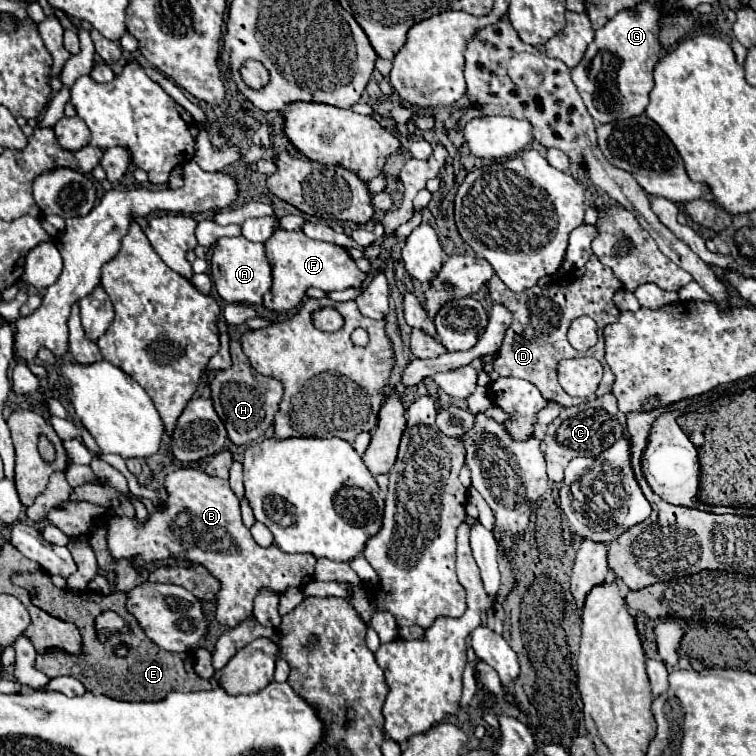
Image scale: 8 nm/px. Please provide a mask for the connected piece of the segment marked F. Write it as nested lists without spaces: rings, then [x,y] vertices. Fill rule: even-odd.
[[[279,229],[267,245],[269,263],[273,263],[273,287],[271,293],[265,295],[265,307],[275,313],[287,313],[295,305],[301,303],[307,287],[319,287],[323,291],[339,291],[349,287],[361,287],[365,281],[365,273],[361,273],[349,253],[333,243],[323,243],[309,239],[303,231],[285,231]]]

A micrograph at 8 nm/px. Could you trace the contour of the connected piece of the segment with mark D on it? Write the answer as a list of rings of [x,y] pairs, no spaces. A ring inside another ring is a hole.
[[[591,255],[591,259],[587,261],[587,265],[583,269],[577,269],[575,273],[567,273],[563,275],[559,281],[553,281],[545,287],[531,287],[527,291],[521,293],[513,293],[511,289],[507,289],[507,285],[503,285],[503,281],[499,281],[499,277],[493,277],[489,281],[489,293],[493,301],[503,303],[505,307],[509,307],[513,311],[513,323],[505,333],[503,345],[499,349],[499,353],[495,355],[493,361],[493,369],[501,375],[501,377],[519,377],[525,381],[531,381],[547,401],[555,401],[563,407],[577,406],[577,397],[567,395],[559,381],[557,381],[557,363],[565,357],[579,357],[579,355],[591,355],[595,359],[601,361],[603,365],[603,381],[597,389],[597,397],[611,393],[611,385],[615,375],[611,373],[605,357],[603,357],[603,327],[607,323],[613,323],[619,319],[619,309],[613,303],[613,295],[617,291],[621,291],[623,285],[619,285],[619,279],[615,277],[615,273],[611,273],[611,269],[607,269],[595,255]],[[587,315],[591,319],[595,319],[597,323],[597,333],[599,333],[599,341],[593,349],[589,349],[587,353],[579,353],[575,349],[571,349],[569,341],[567,341],[567,329],[571,325],[573,319]]]

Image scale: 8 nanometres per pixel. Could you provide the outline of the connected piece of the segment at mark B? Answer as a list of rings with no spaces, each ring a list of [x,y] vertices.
[[[187,467],[187,469],[177,469],[177,471],[169,473],[165,479],[165,487],[169,493],[167,501],[165,501],[165,509],[153,513],[143,525],[137,525],[135,519],[125,519],[125,517],[123,519],[121,517],[107,519],[107,547],[115,559],[139,557],[141,561],[149,563],[149,561],[169,559],[169,557],[181,557],[181,559],[205,565],[221,581],[221,591],[219,591],[217,603],[215,603],[215,607],[217,607],[215,617],[219,623],[223,623],[227,627],[239,625],[253,611],[253,599],[259,589],[269,587],[281,595],[287,591],[287,587],[301,589],[313,579],[315,557],[303,555],[303,553],[297,553],[297,555],[283,553],[277,545],[263,549],[261,545],[255,543],[249,529],[241,523],[239,499],[231,491],[229,481],[209,477],[205,471]]]

